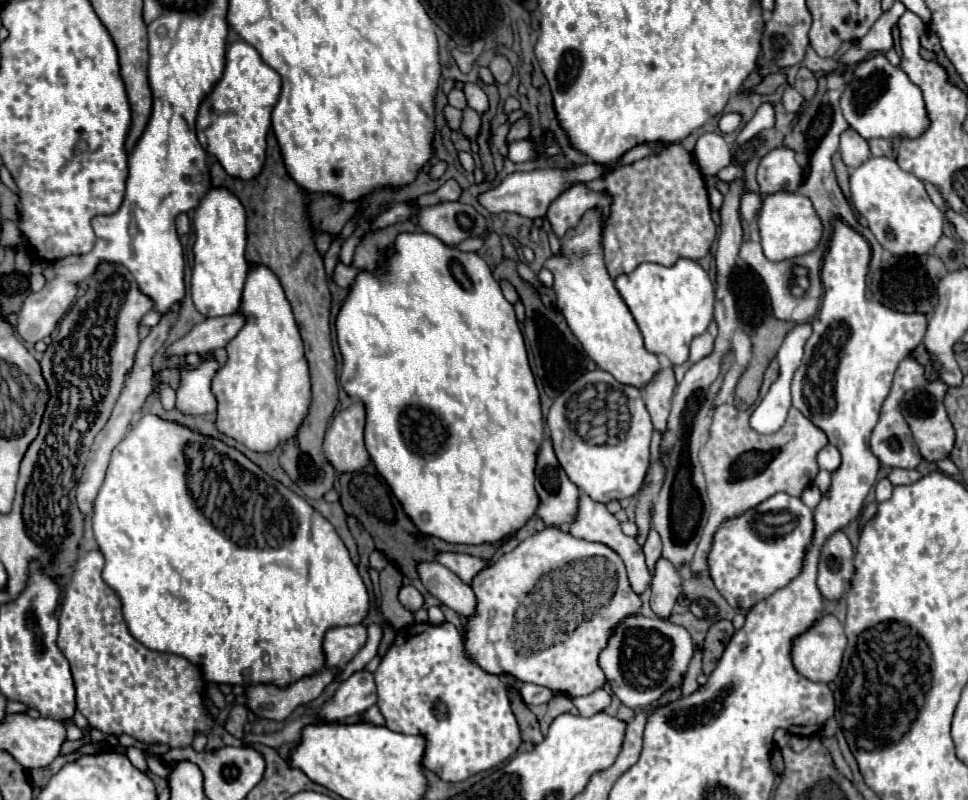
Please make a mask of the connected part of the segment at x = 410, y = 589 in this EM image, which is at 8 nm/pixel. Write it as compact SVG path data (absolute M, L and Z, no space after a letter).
M413 585L401 587L401 591L399 591L399 601L401 601L401 605L403 605L407 611L411 611L411 613L419 611L419 609L423 607L423 603L425 603L423 595L421 595Z

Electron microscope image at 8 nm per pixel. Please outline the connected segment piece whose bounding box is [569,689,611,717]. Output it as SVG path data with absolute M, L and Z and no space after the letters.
M597 689L585 697L569 697L569 699L573 701L573 705L579 709L579 713L583 717L591 717L591 715L603 711L611 703L611 695L605 689Z

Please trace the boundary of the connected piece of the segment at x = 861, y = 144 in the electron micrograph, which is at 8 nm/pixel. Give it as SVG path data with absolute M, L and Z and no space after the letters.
M847 129L841 133L841 145L839 145L839 153L843 163L853 169L859 167L859 163L863 163L863 159L869 159L869 145L861 135L855 135L855 131Z

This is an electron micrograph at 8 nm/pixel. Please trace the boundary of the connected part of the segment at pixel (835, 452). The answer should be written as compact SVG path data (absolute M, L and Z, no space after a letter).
M827 445L827 447L819 453L817 461L819 461L819 467L821 467L821 469L833 473L833 471L841 465L841 453L839 453L839 449L837 449L835 445Z

